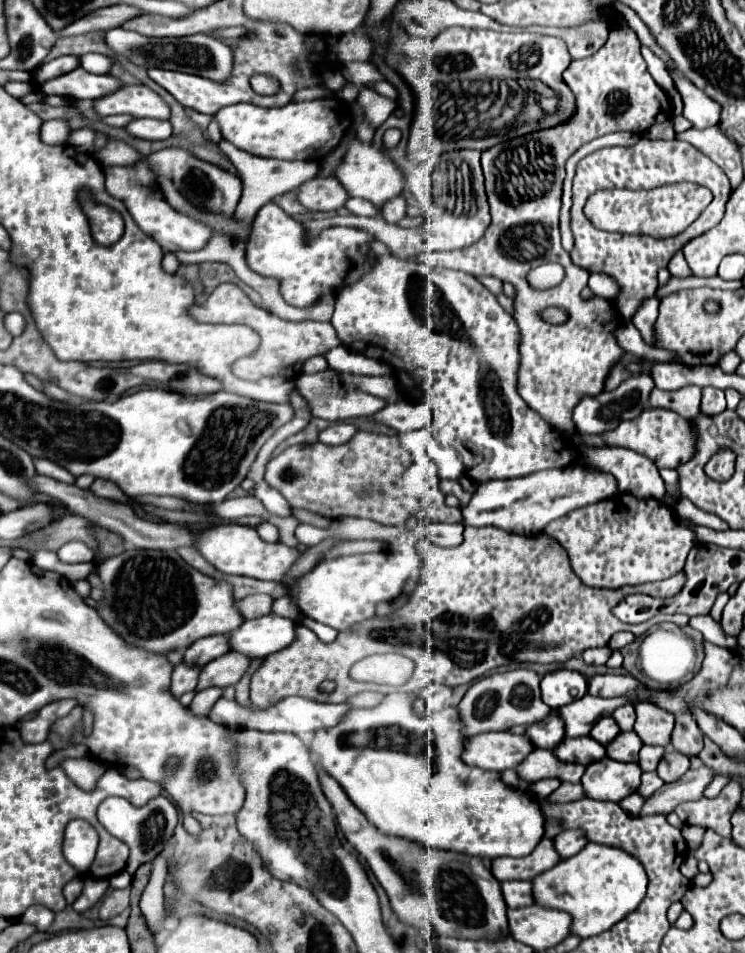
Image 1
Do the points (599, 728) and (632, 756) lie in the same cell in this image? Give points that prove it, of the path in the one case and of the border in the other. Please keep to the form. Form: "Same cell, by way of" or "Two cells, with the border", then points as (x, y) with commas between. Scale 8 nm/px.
Two cells, with the border (606, 747), (606, 744), (609, 744), (611, 741), (614, 741), (614, 738), (617, 738), (617, 735), (621, 731)

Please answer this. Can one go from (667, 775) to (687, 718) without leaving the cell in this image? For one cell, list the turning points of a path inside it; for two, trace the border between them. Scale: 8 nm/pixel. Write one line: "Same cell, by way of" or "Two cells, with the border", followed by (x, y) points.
Two cells, with the border (670, 746), (671, 749), (677, 750), (679, 753), (685, 754), (687, 757), (689, 757)

